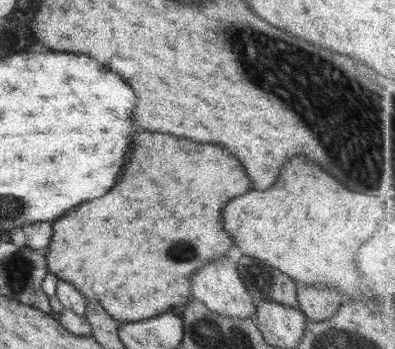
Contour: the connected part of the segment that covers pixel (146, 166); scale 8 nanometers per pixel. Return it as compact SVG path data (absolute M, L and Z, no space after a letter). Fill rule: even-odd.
M137 132L137 134L133 134L131 142L133 142L133 148L131 148L131 154L129 154L129 162L125 164L123 174L117 180L117 186L113 186L113 190L109 190L109 194L105 194L97 200L83 202L81 206L73 206L73 210L69 210L65 216L57 218L53 222L53 236L45 255L46 268L49 274L55 274L58 279L65 282L71 282L81 294L84 294L91 301L97 300L103 308L107 308L107 314L110 314L121 323L153 318L173 309L171 306L183 306L189 303L189 298L191 298L189 276L193 274L193 270L205 266L205 262L211 262L211 260L217 260L217 258L225 256L233 248L233 240L223 230L221 220L219 220L221 208L233 196L239 196L239 194L247 192L249 184L251 184L245 170L243 170L243 166L237 162L237 158L231 156L227 150L215 146L215 144L199 144L199 142L191 142L187 138L175 138L171 134L153 134L153 132ZM155 220L159 224L155 228L149 228L149 222L155 222Z

